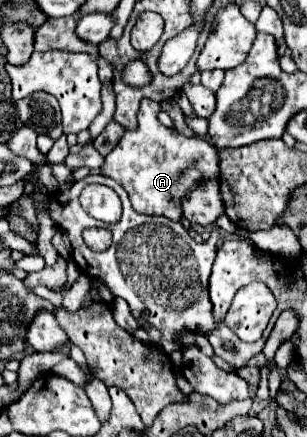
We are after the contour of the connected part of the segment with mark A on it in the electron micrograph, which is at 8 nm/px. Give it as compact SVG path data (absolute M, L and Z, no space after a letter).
M151 99L141 101L141 109L137 115L139 127L135 131L125 131L119 145L105 157L101 173L105 177L115 179L119 185L123 185L123 189L127 191L131 205L137 213L163 215L171 221L181 221L181 215L183 215L181 205L183 205L187 191L193 191L193 189L205 185L207 181L219 181L219 151L215 145L211 145L209 141L205 141L201 137L185 137L179 131L175 131L173 127L161 125L161 121L157 119L159 111L161 111L159 103L155 103Z

